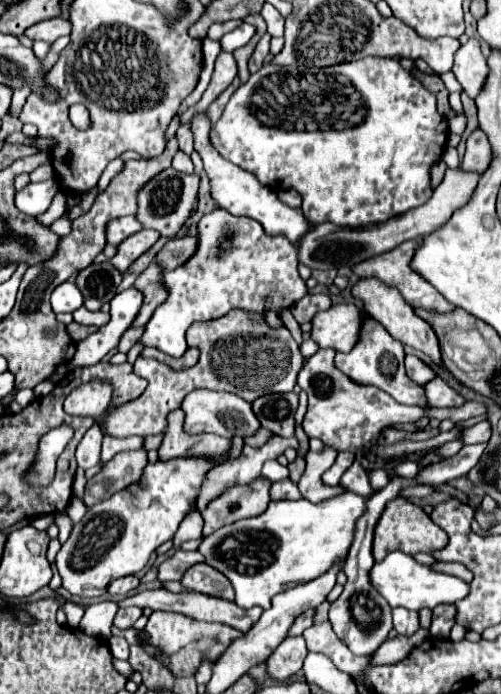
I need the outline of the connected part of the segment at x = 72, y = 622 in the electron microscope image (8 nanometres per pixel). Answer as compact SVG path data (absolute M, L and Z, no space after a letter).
M64 603L61 605L61 609L68 614L68 625L78 628L84 614L84 609L72 603Z

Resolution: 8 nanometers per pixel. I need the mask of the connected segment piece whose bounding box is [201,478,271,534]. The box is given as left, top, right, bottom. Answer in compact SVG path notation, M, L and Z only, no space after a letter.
M259 478L253 482L253 486L241 486L233 490L227 490L217 498L217 502L211 502L203 512L203 534L211 534L213 530L231 524L241 518L253 518L259 516L269 506L269 488L271 482L265 478Z

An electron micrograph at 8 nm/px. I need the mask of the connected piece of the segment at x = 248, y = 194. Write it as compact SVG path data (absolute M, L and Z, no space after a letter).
M199 112L193 116L193 136L195 136L195 150L201 154L203 162L205 162L205 172L209 174L211 180L211 196L217 200L217 204L225 210L229 210L235 216L249 216L253 220L257 220L265 232L269 236L285 236L293 246L299 246L301 238L309 232L311 224L307 222L305 214L301 208L291 208L285 202L281 202L277 198L277 194L267 188L261 186L261 182L257 182L257 178L249 172L245 172L243 168L223 160L211 146L209 142L209 118L207 112Z

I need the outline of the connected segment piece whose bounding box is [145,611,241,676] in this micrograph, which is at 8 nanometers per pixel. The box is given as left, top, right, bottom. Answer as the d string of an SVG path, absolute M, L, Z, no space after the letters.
M153 611L153 614L149 616L149 622L145 626L145 632L151 636L149 642L153 642L153 646L157 646L159 650L163 650L163 654L165 654L165 662L163 664L173 672L173 676L195 674L195 670L197 670L203 654L211 662L215 662L227 650L227 646L235 638L241 636L241 632L233 630L231 626L197 622L197 620L187 618L183 614L169 614L169 612L163 611Z

